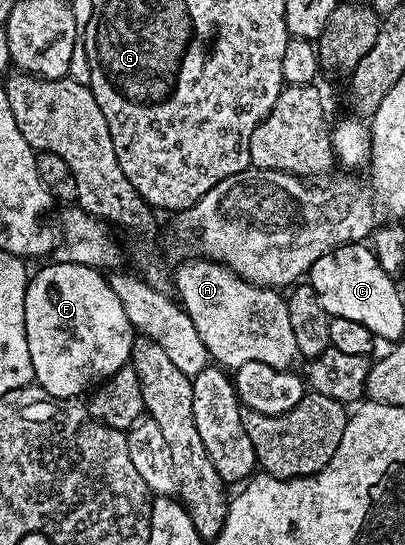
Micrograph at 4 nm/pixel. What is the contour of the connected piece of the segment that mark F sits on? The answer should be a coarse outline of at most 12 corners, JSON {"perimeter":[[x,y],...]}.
{"perimeter":[[50,261],[26,284],[34,383],[73,399],[136,338],[99,268]]}

